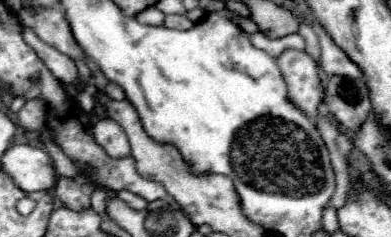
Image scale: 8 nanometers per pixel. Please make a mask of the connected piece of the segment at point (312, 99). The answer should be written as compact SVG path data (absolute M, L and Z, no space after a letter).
M287 49L277 59L277 65L285 77L289 99L309 117L317 115L317 107L323 99L321 79L317 63L311 55L297 49Z

